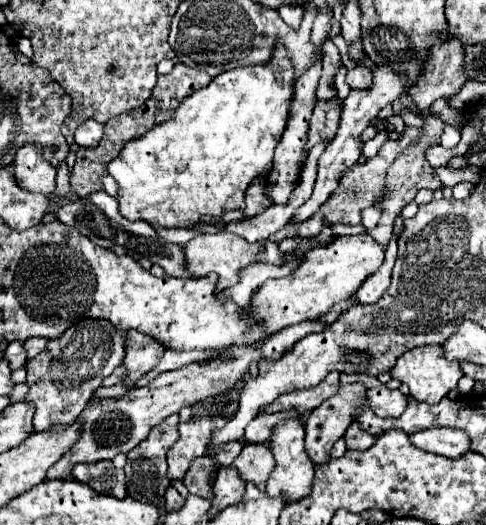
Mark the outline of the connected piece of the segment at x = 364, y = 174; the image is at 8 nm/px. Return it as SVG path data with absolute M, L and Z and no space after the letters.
M406 126L402 138L398 138L396 142L386 142L380 152L370 158L364 166L362 164L354 164L354 168L348 168L346 172L342 172L342 178L340 178L340 184L338 188L330 194L330 200L326 200L326 204L322 204L322 208L318 208L318 212L314 216L310 216L310 220L304 220L296 232L300 230L302 236L318 236L324 228L324 220L328 222L346 222L346 224L360 224L360 210L368 208L376 202L382 200L384 196L384 184L386 184L386 170L392 166L394 158L400 156L404 152L404 148L412 142L416 142L418 138L422 136L422 128L412 128L412 126Z

